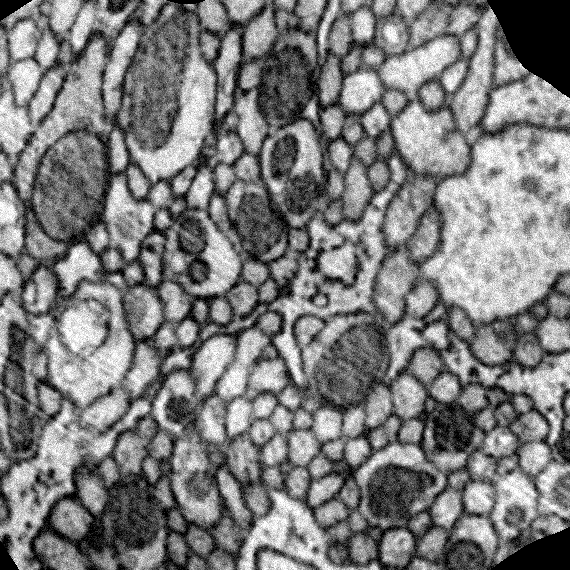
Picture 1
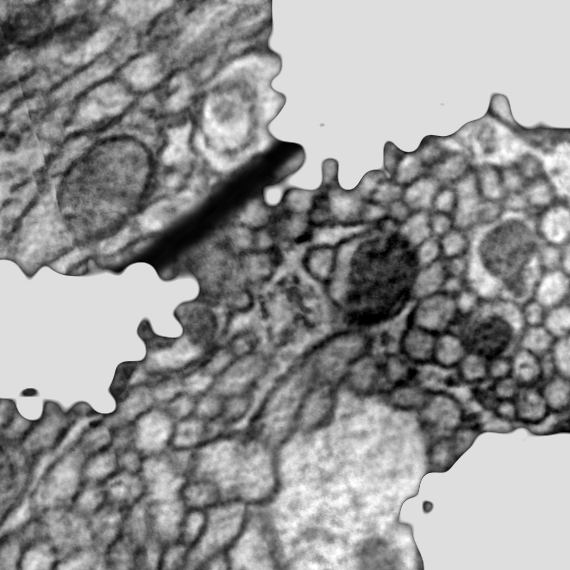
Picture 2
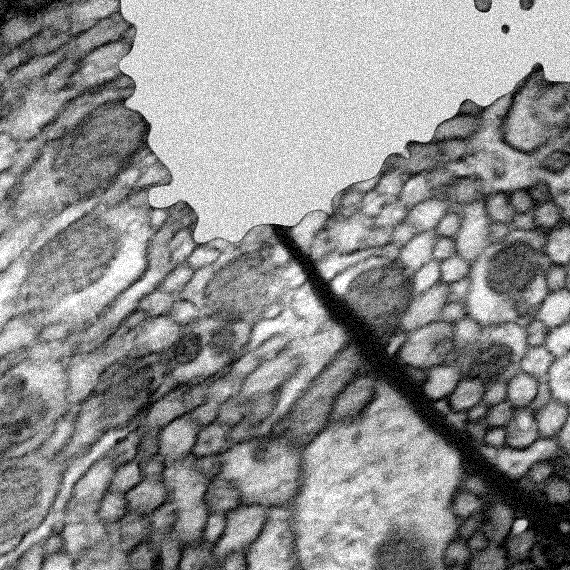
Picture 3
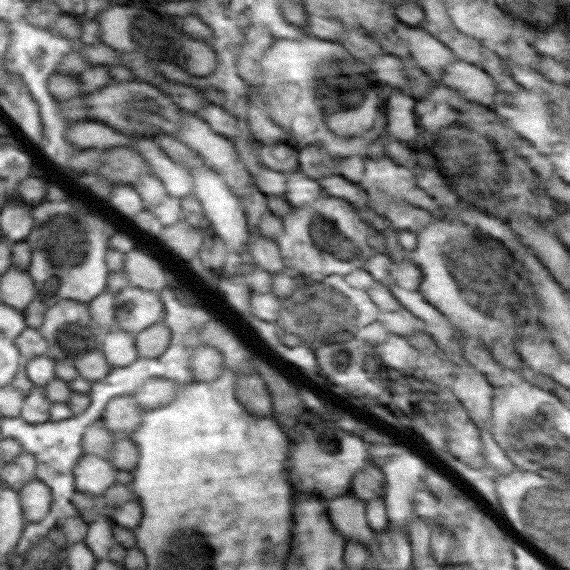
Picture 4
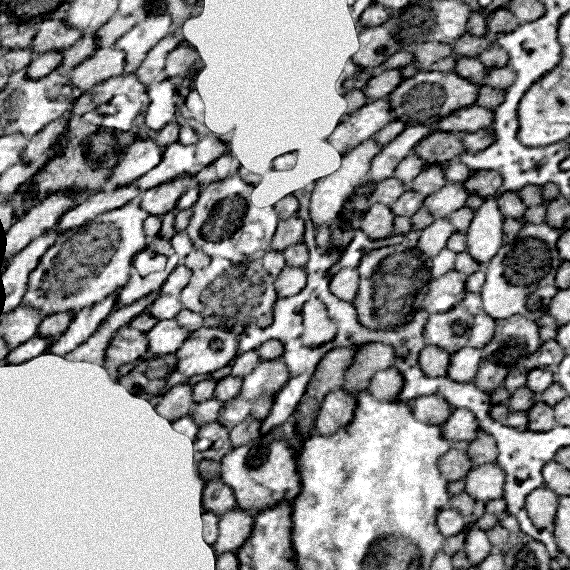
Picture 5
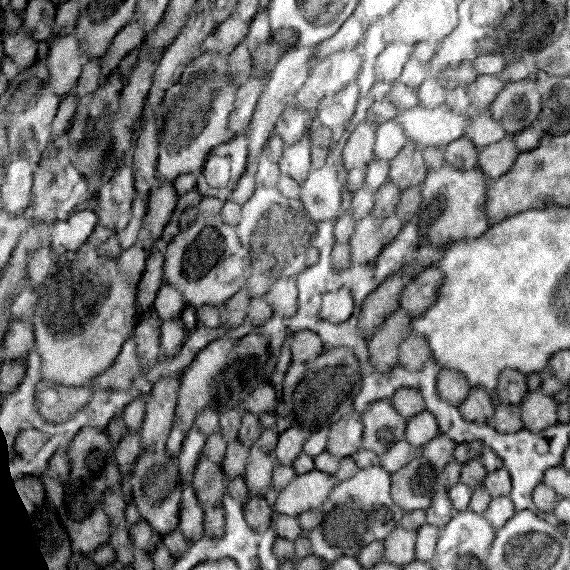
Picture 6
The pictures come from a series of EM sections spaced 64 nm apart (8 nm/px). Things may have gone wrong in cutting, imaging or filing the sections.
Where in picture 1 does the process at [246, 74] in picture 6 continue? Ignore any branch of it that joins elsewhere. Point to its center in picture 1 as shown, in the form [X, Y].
[209, 42]

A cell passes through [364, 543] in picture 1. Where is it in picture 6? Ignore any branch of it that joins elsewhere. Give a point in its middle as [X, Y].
[310, 567]

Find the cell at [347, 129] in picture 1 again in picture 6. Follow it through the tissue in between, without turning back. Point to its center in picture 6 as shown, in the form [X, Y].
[377, 172]

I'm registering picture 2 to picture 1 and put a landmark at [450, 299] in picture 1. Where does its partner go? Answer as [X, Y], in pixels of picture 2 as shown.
[374, 401]

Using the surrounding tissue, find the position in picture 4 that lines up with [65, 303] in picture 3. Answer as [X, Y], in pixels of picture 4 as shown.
[500, 330]

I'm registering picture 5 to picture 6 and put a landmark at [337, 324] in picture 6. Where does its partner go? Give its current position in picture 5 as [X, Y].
[338, 321]

